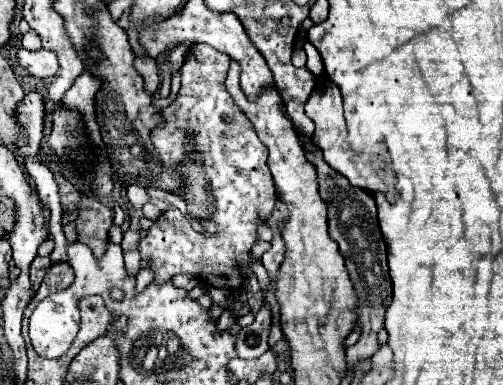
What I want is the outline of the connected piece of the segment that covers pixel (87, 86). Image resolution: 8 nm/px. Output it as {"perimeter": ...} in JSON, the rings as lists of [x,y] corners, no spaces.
{"perimeter":[[[85,68],[85,72],[75,80],[75,84],[65,92],[61,104],[67,110],[77,110],[83,116],[87,134],[91,144],[103,152],[103,142],[101,142],[101,134],[99,134],[99,124],[95,120],[95,94],[99,92],[101,82],[91,74],[89,68]]]}

